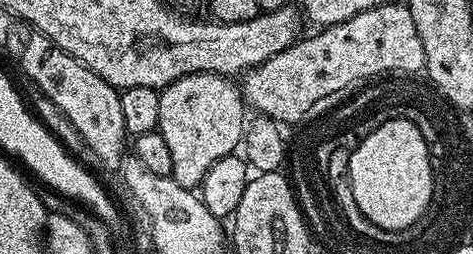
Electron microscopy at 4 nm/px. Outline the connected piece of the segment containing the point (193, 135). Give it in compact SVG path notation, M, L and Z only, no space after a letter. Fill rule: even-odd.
M194 73L177 79L172 85L166 85L161 90L161 119L159 120L158 133L165 139L173 154L173 171L171 176L181 187L195 191L205 179L205 171L217 163L217 159L225 159L225 155L236 152L244 139L245 120L243 109L245 102L240 86L235 85L230 76L221 73Z

